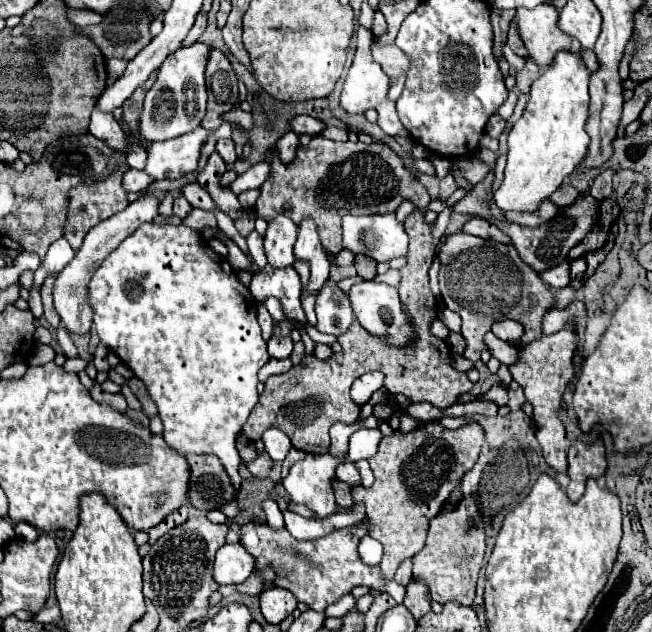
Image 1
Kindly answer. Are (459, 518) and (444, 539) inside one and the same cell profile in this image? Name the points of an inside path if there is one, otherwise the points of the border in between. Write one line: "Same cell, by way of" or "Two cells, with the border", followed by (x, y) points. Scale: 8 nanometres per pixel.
Same cell, by way of (458, 532)

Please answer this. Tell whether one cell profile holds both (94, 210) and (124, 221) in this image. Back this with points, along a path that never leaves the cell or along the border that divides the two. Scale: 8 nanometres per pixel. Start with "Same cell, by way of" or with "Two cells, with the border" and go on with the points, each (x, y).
Two cells, with the border (76, 253), (81, 249), (85, 236), (91, 228), (94, 228), (99, 222), (122, 212), (131, 202)

